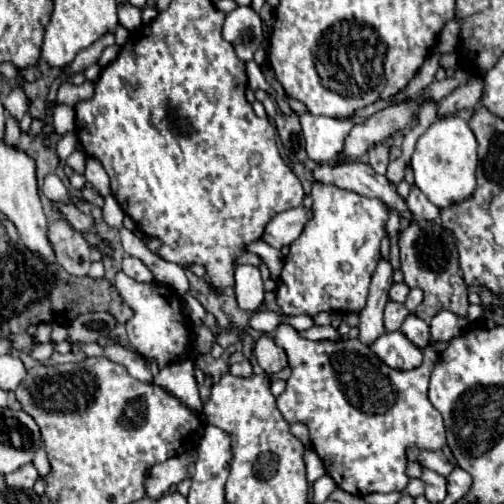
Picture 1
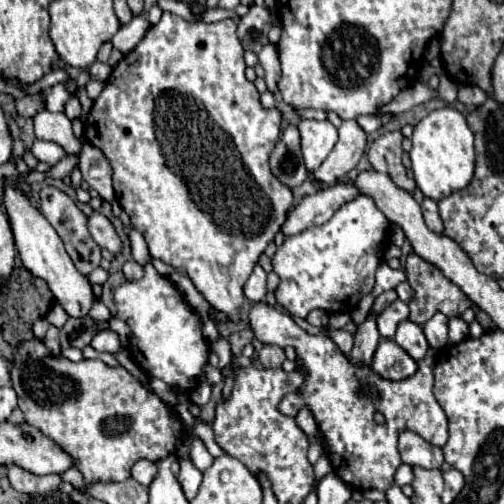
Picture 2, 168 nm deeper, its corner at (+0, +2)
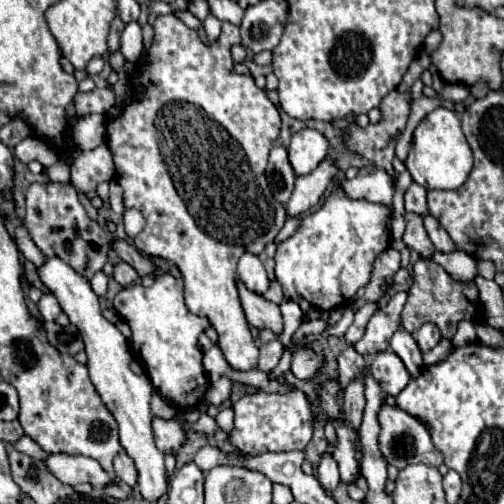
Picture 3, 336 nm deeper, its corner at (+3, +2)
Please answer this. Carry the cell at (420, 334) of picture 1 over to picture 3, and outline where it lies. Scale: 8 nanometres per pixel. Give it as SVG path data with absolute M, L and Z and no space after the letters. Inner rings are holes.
M397 330L391 338L391 350L403 360L405 368L409 370L411 376L421 374L423 370L423 358L421 358L421 350L413 338L411 332L407 330Z

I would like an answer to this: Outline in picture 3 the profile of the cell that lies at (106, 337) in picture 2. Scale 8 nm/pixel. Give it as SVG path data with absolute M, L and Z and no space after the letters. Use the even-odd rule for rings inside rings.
M47 256L45 264L37 268L41 282L55 294L55 298L61 304L61 310L69 316L71 324L77 326L77 330L83 336L85 342L85 352L87 352L87 368L89 368L89 378L93 386L97 388L101 400L105 406L111 410L119 424L119 436L121 436L121 446L127 450L127 454L133 458L137 472L139 472L139 490L141 496L149 502L157 502L161 496L167 494L169 490L169 474L163 464L163 454L157 450L153 442L153 432L151 432L151 410L149 410L149 400L153 386L147 376L135 376L129 370L131 362L131 350L129 342L125 336L101 314L99 308L99 296L91 290L91 284L85 276L75 272L67 262L63 262L57 256Z

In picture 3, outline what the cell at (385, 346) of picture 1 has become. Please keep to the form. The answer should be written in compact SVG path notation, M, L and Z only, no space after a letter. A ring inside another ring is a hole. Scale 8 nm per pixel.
M383 350L371 356L371 376L389 396L397 396L411 380L411 374L405 370L405 364L391 350Z

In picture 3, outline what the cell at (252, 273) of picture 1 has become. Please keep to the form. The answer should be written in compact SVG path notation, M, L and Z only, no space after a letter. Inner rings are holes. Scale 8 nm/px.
M243 254L237 264L237 276L255 294L265 294L269 288L267 272L255 254Z

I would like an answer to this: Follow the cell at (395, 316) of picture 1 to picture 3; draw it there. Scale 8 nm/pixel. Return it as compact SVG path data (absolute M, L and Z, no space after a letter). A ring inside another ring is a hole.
M397 292L395 296L391 296L385 308L379 308L373 314L373 318L367 324L365 336L355 344L355 350L359 354L365 356L389 348L389 340L393 332L401 326L401 310L405 306L405 300L407 300L407 292Z

